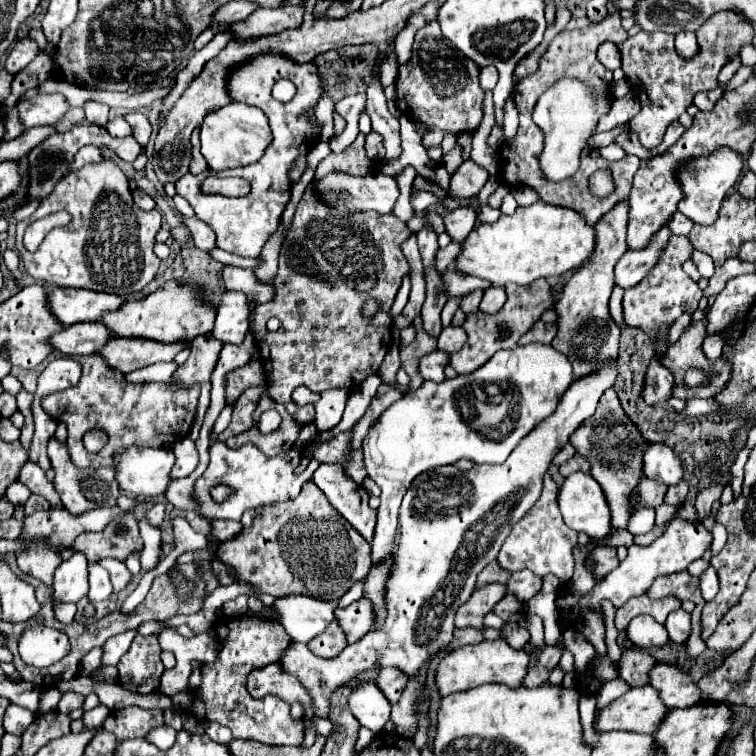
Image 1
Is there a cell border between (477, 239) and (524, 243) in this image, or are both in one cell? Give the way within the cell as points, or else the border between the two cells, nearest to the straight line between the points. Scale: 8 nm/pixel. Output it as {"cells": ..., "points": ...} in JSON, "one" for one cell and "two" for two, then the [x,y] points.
{"cells":"one","points":[[501,237]]}

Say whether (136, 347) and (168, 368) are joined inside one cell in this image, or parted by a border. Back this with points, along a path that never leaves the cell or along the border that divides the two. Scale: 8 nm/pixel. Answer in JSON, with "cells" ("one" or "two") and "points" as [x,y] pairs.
{"cells":"two","points":[[124,375],[128,372],[133,372],[134,370],[139,370],[140,368],[145,368],[146,366],[151,366],[152,364],[161,361],[173,361]]}

